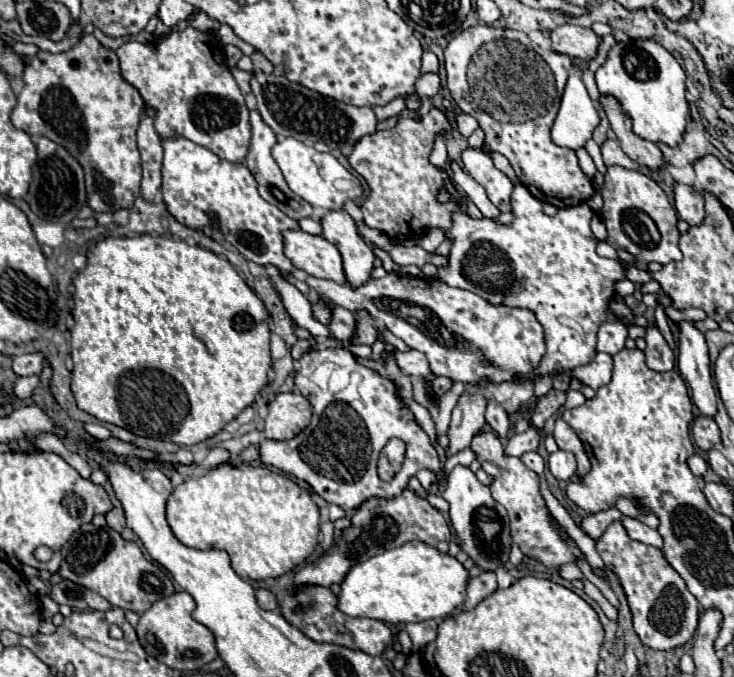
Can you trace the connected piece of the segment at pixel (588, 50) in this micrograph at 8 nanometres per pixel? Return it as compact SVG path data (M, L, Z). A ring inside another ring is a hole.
M562 25L552 31L552 41L552 49L558 53L566 53L572 59L594 59L602 37L580 25Z

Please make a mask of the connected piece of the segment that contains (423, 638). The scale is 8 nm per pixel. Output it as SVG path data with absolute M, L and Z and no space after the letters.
M428 619L422 623L408 623L404 629L408 631L416 651L422 651L426 643L436 639L436 621L434 619Z

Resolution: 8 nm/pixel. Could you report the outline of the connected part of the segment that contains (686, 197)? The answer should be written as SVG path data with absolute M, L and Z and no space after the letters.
M674 183L674 205L678 215L690 225L700 225L704 219L704 197L686 183Z

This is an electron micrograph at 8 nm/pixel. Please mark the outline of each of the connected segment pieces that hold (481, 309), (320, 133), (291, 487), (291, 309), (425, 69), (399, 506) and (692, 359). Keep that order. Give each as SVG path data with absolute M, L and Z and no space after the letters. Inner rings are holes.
M388 273L384 279L368 279L360 287L338 285L334 281L324 281L316 277L308 277L306 283L316 293L328 297L332 303L346 307L350 311L366 311L372 319L382 321L396 337L400 337L410 349L418 349L428 357L430 371L434 375L444 375L452 381L460 381L464 385L482 385L482 383L504 383L504 381L528 381L532 379L534 369L544 359L546 343L544 331L538 323L536 315L530 309L506 307L504 303L494 305L480 295L474 295L466 289L456 289L446 283L438 283L438 279L412 279L400 273Z
M256 71L250 79L252 93L256 97L256 109L262 115L262 121L274 131L278 137L294 137L304 143L324 141L330 149L340 149L342 155L352 151L352 145L376 131L376 115L370 107L354 107L342 101L334 101L320 93L314 93L298 83L290 83L284 75L262 73Z
M218 465L204 477L190 477L168 497L166 519L180 543L192 549L224 549L230 555L232 569L244 579L270 579L292 571L296 565L306 561L318 545L320 515L318 505L310 493L296 485L292 479L270 471L268 467L252 465Z
M266 265L264 269L266 269L266 273L270 275L270 281L272 281L274 289L282 295L282 303L284 303L286 311L290 313L292 321L294 321L298 327L308 329L314 337L318 337L318 335L330 335L328 327L324 327L322 323L318 323L318 321L312 317L310 301L308 301L296 287L292 287L290 283L284 281L282 271L276 269L276 267L272 267L272 265Z
M425 50L422 55L421 74L424 73L438 73L439 60L438 57L429 50ZM430 55L430 57L428 57Z
M412 489L402 491L402 495L398 495L394 499L378 499L378 497L368 499L366 503L362 503L356 509L354 517L352 517L352 525L342 531L340 539L334 539L332 547L326 549L320 559L302 567L296 573L294 583L296 585L318 583L318 585L326 585L326 587L330 587L334 583L342 583L342 579L346 577L346 571L350 571L350 567L354 567L354 563L362 563L374 555L380 555L382 551L400 547L414 539L424 541L426 545L434 547L438 541L450 541L452 529L450 529L448 521L442 517L442 513L438 509L434 509L426 499L416 495Z
M694 321L678 323L678 369L682 379L692 389L692 403L700 409L702 415L712 417L716 413L716 393L710 375L708 345L704 333L696 327Z

